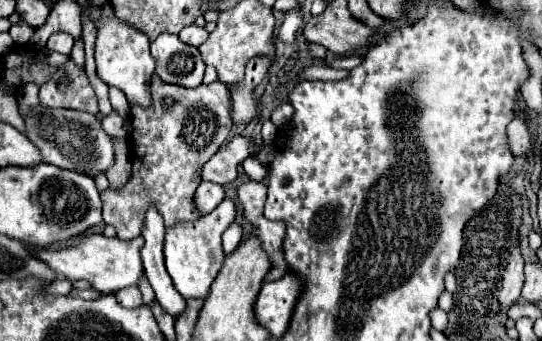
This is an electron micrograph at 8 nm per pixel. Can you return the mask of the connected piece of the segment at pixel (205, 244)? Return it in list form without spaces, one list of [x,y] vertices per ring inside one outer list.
[[[225,198],[211,214],[195,220],[195,222],[181,222],[173,228],[167,228],[165,234],[165,264],[169,268],[169,276],[173,278],[173,284],[177,292],[183,298],[195,298],[203,300],[209,294],[209,286],[219,274],[225,252],[221,248],[221,234],[223,230],[235,220],[235,204],[233,200]]]

